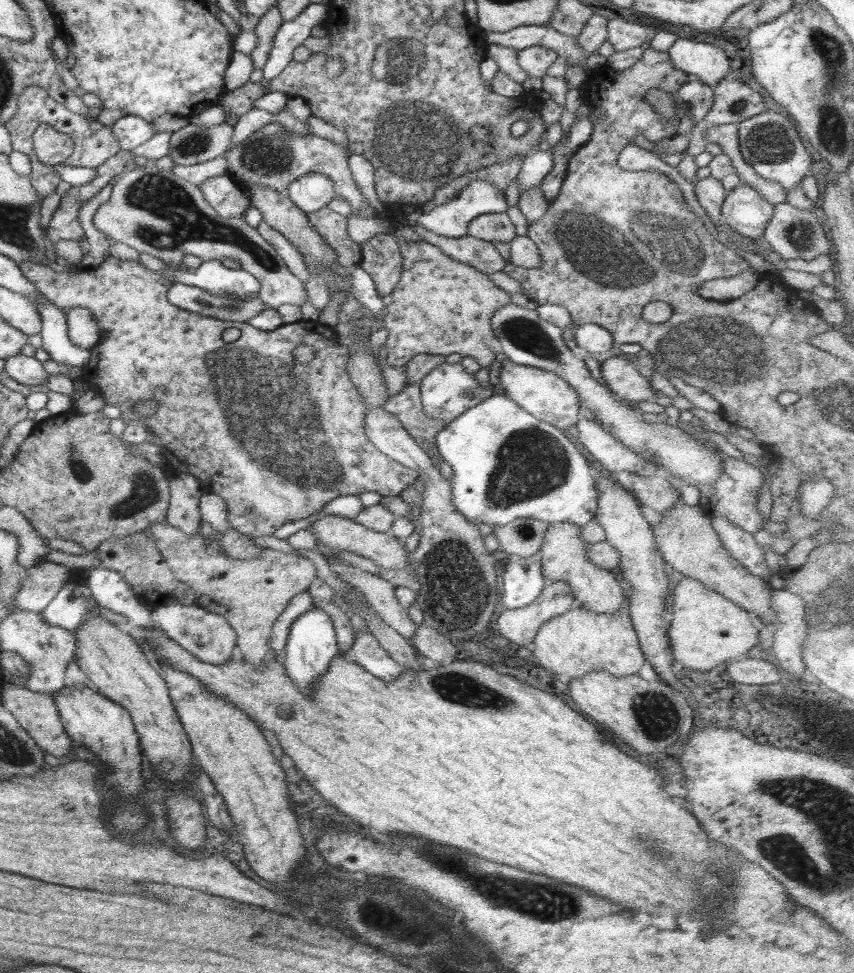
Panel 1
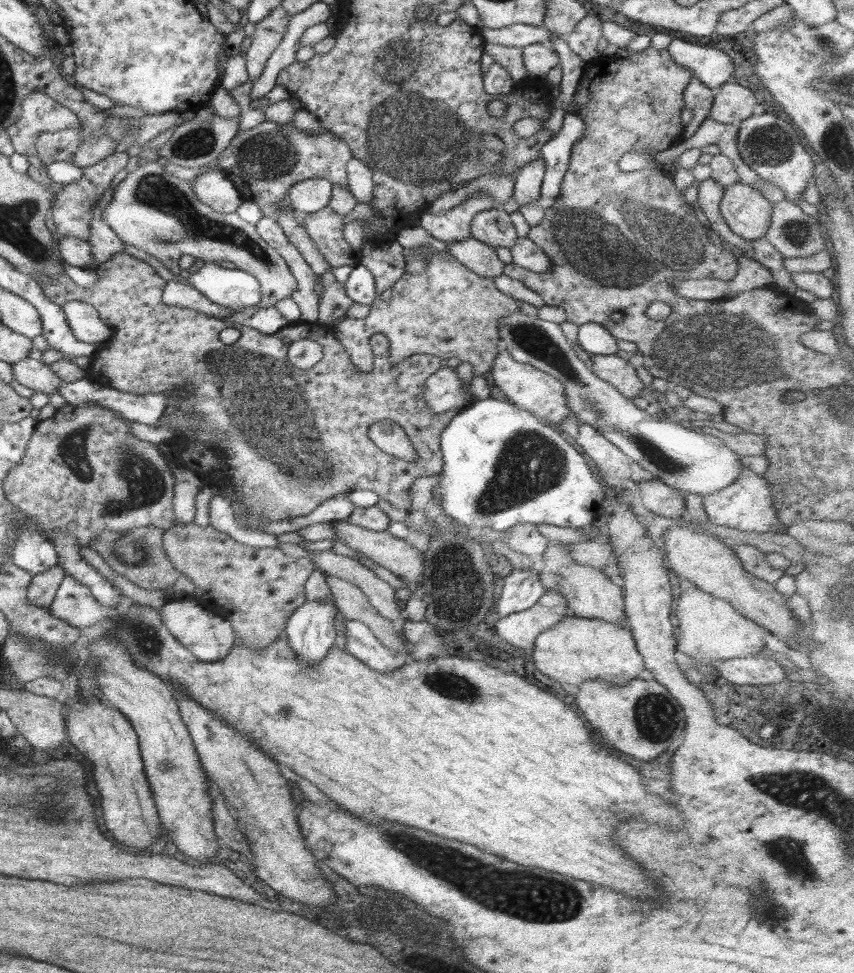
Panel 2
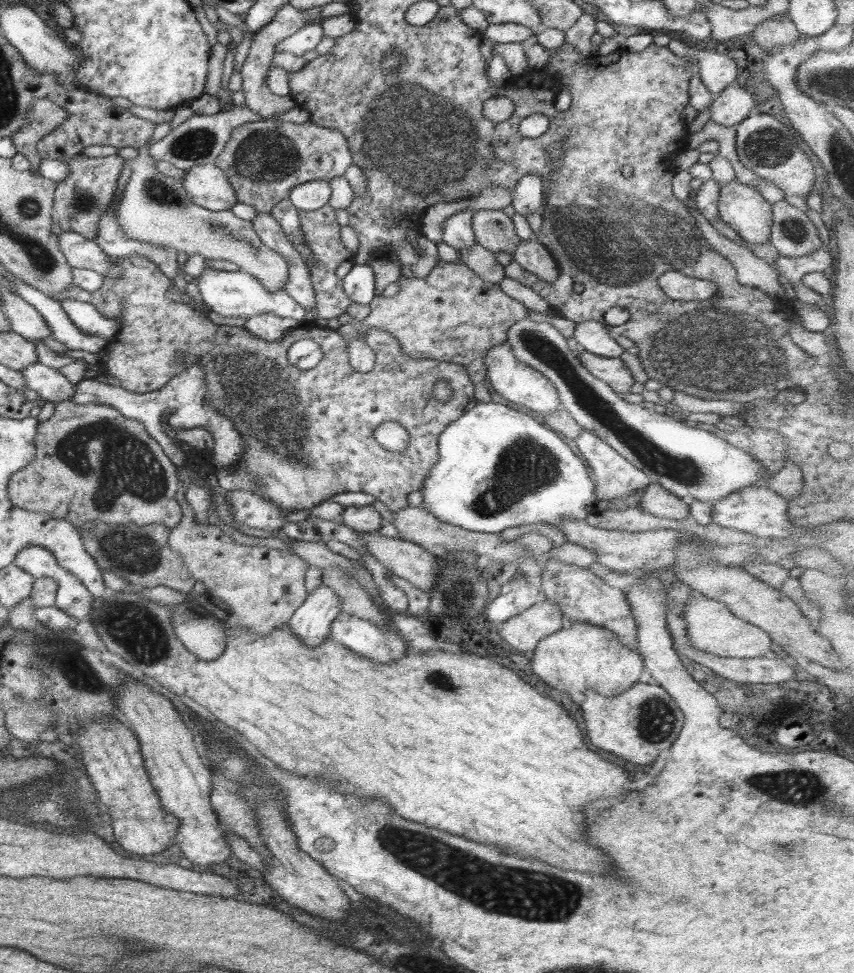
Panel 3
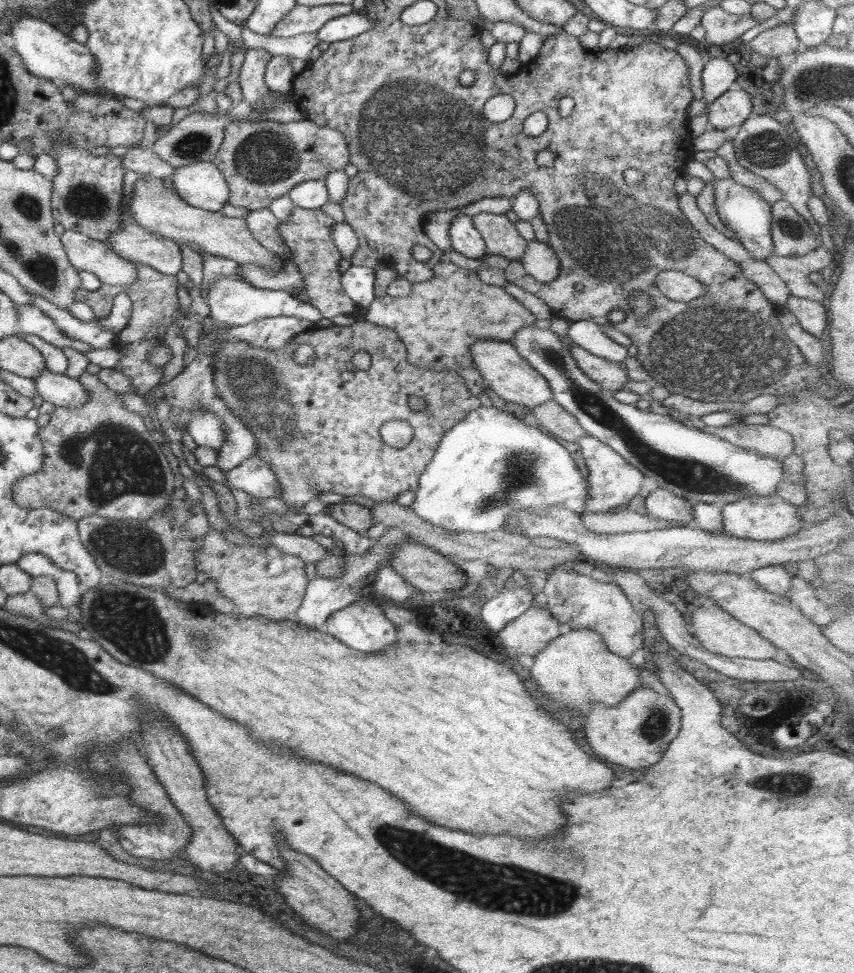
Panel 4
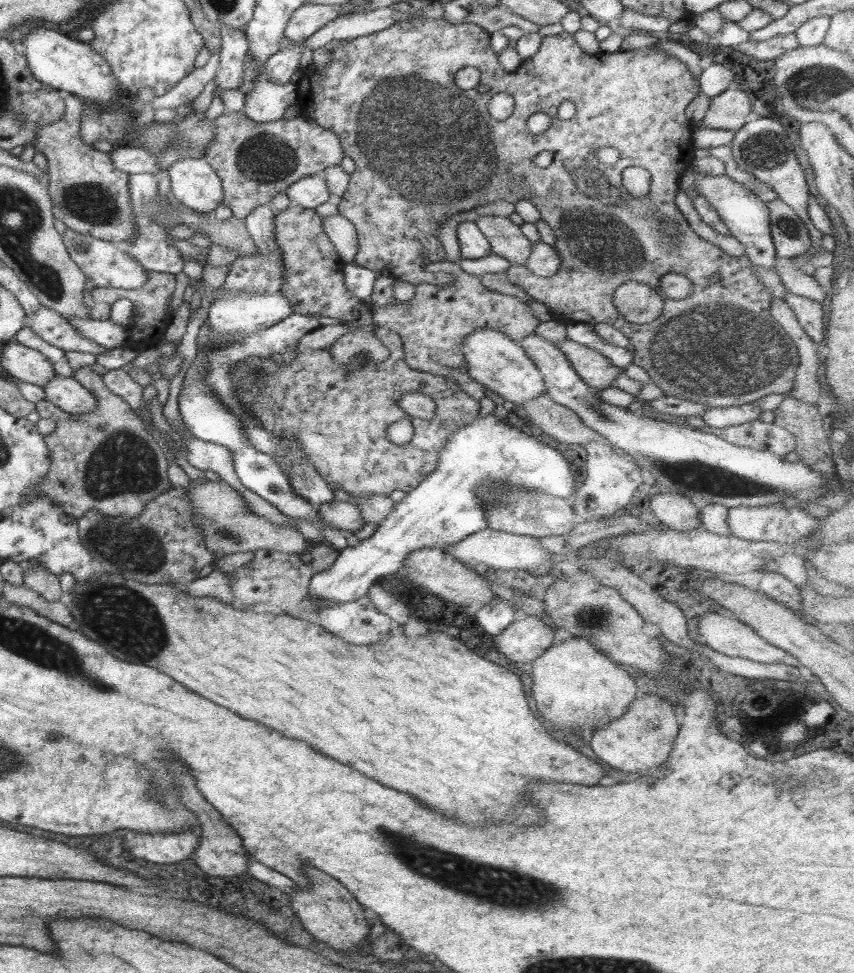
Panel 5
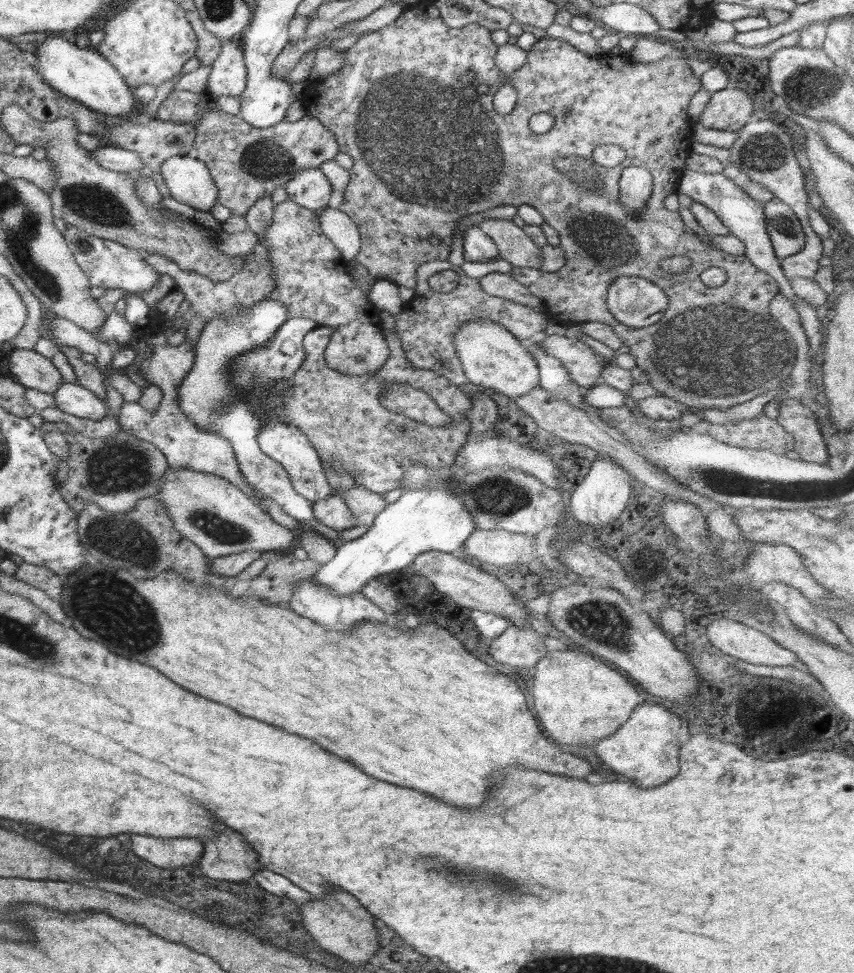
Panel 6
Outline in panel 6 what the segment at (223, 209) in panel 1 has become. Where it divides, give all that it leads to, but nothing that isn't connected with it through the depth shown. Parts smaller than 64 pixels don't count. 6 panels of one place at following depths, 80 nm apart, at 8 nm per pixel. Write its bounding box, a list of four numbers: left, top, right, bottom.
[160,154,218,211]

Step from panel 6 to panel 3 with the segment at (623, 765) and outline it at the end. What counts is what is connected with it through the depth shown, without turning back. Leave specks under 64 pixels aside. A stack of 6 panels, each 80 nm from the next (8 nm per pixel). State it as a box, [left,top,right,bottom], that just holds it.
[580,683,685,764]

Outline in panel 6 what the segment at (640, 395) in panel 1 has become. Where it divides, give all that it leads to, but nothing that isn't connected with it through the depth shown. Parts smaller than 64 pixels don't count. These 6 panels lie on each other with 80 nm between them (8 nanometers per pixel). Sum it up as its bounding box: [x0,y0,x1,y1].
[537,334,605,389]

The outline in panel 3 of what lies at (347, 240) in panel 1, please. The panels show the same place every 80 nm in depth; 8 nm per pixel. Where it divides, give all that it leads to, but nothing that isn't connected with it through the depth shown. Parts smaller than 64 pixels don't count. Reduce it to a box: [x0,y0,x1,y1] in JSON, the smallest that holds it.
[298,204,355,320]

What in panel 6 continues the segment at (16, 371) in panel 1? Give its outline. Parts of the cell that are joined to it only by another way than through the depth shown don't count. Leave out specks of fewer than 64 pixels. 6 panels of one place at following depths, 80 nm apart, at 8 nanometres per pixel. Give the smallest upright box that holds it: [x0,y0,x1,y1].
[52,382,107,420]

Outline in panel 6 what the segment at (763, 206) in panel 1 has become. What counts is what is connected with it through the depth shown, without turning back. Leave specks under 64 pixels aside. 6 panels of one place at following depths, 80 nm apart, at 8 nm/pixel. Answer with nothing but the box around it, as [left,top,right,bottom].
[678,169,824,364]

